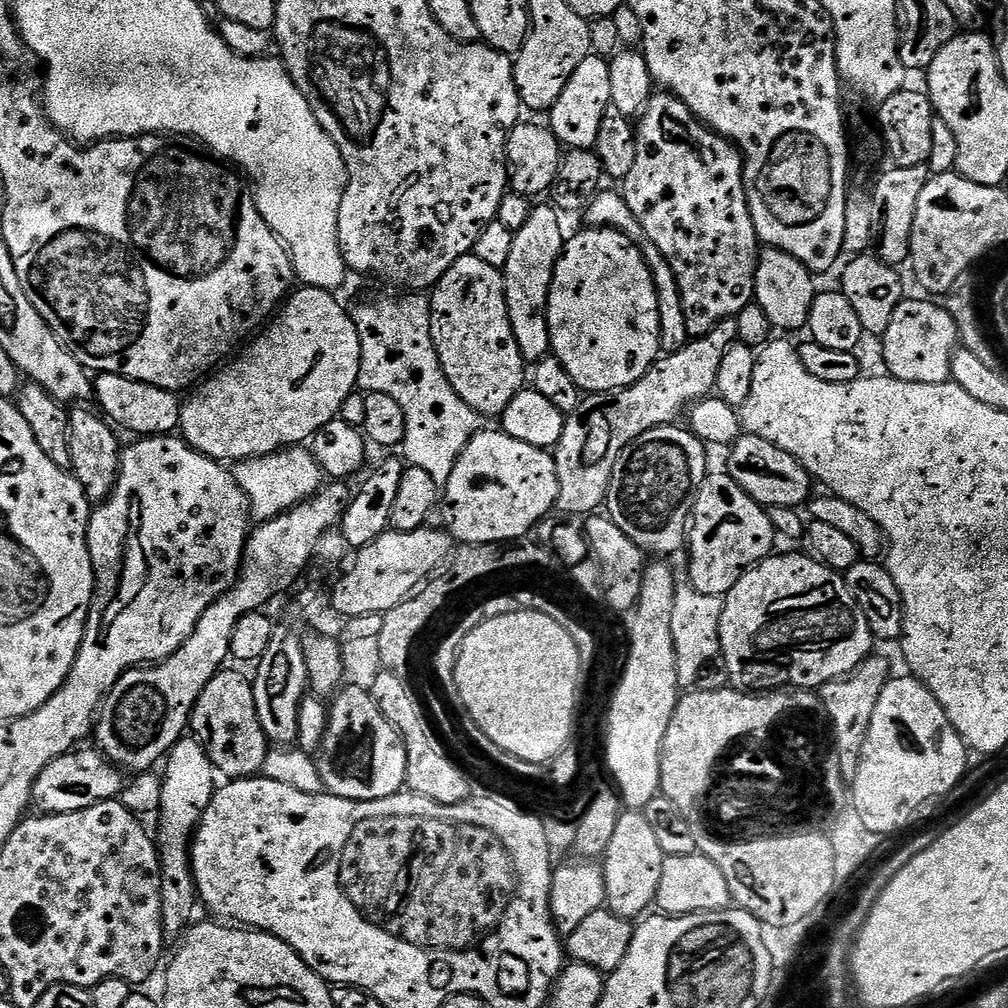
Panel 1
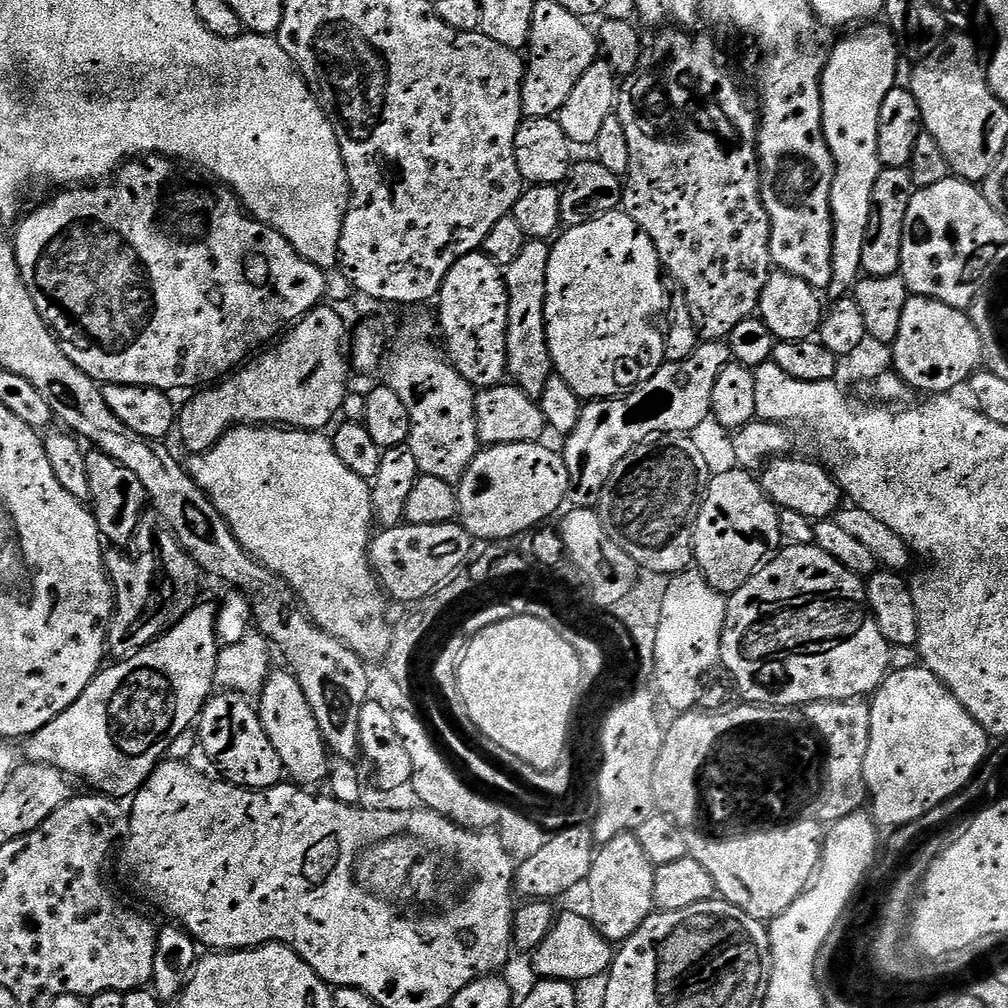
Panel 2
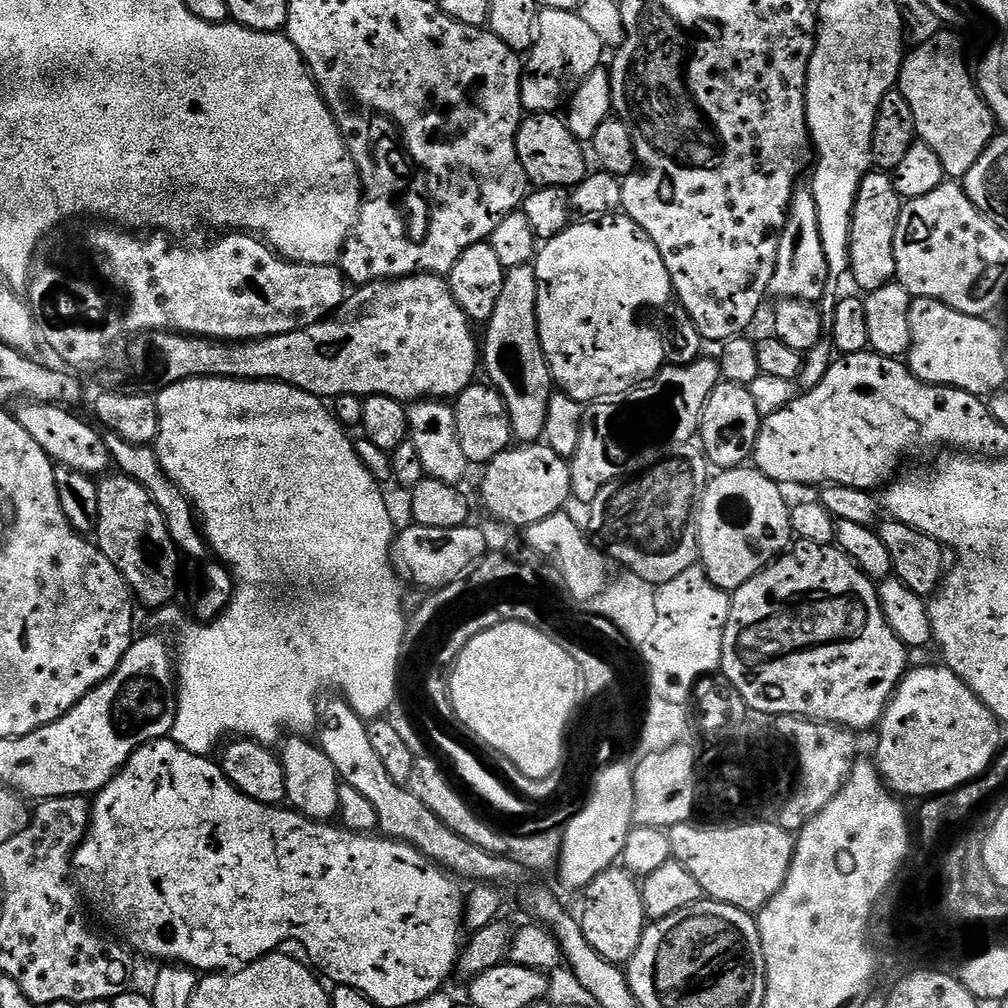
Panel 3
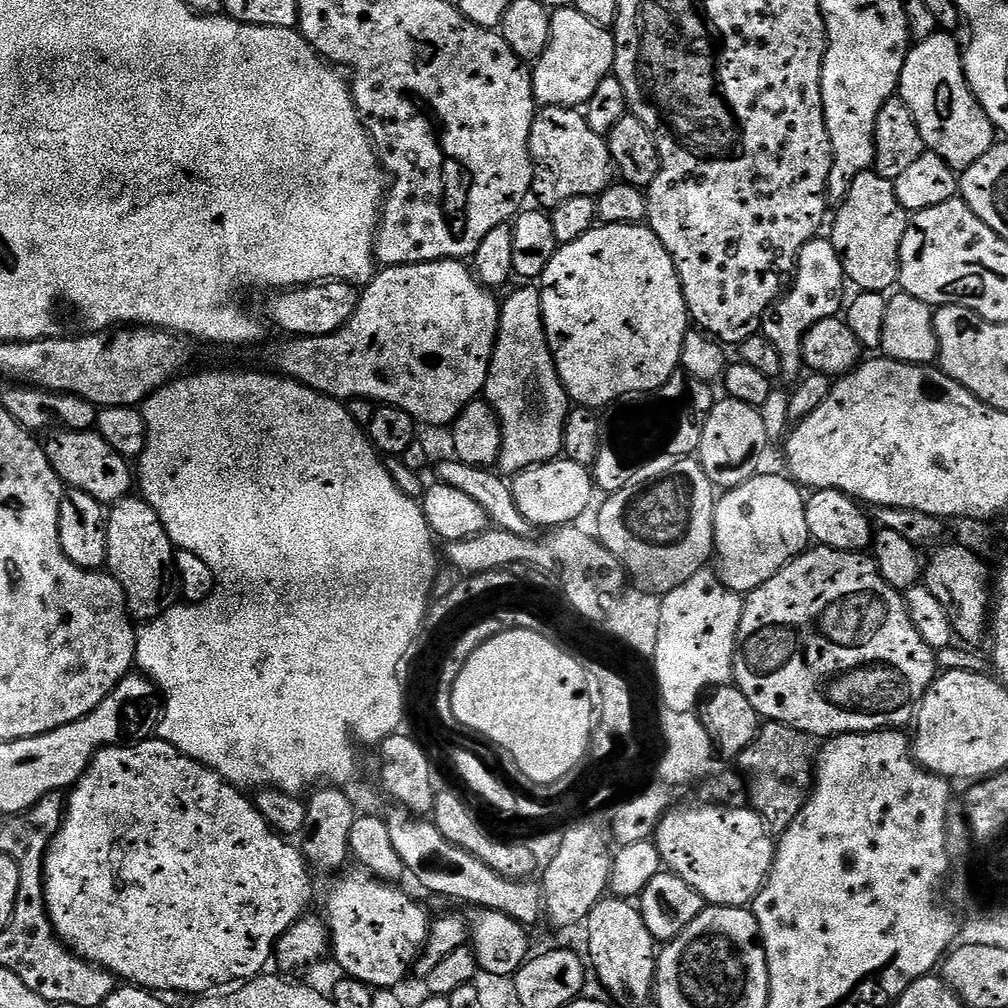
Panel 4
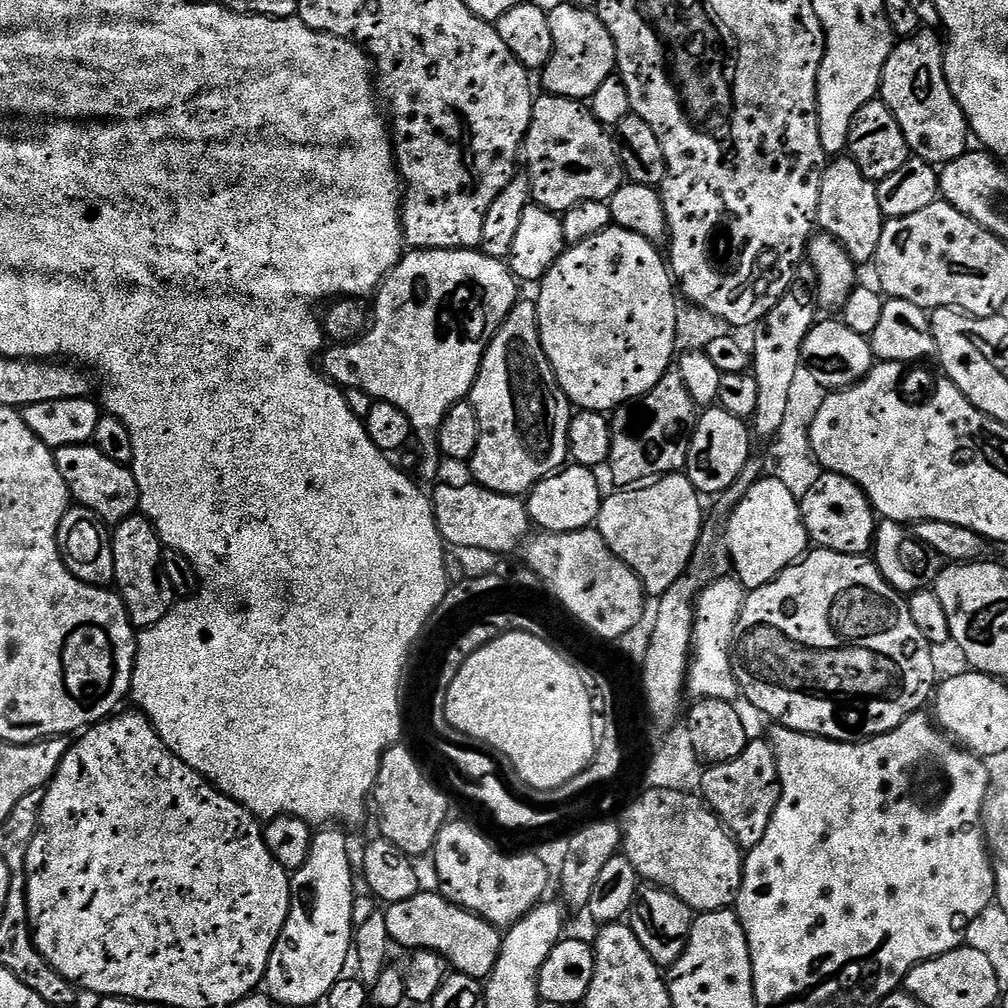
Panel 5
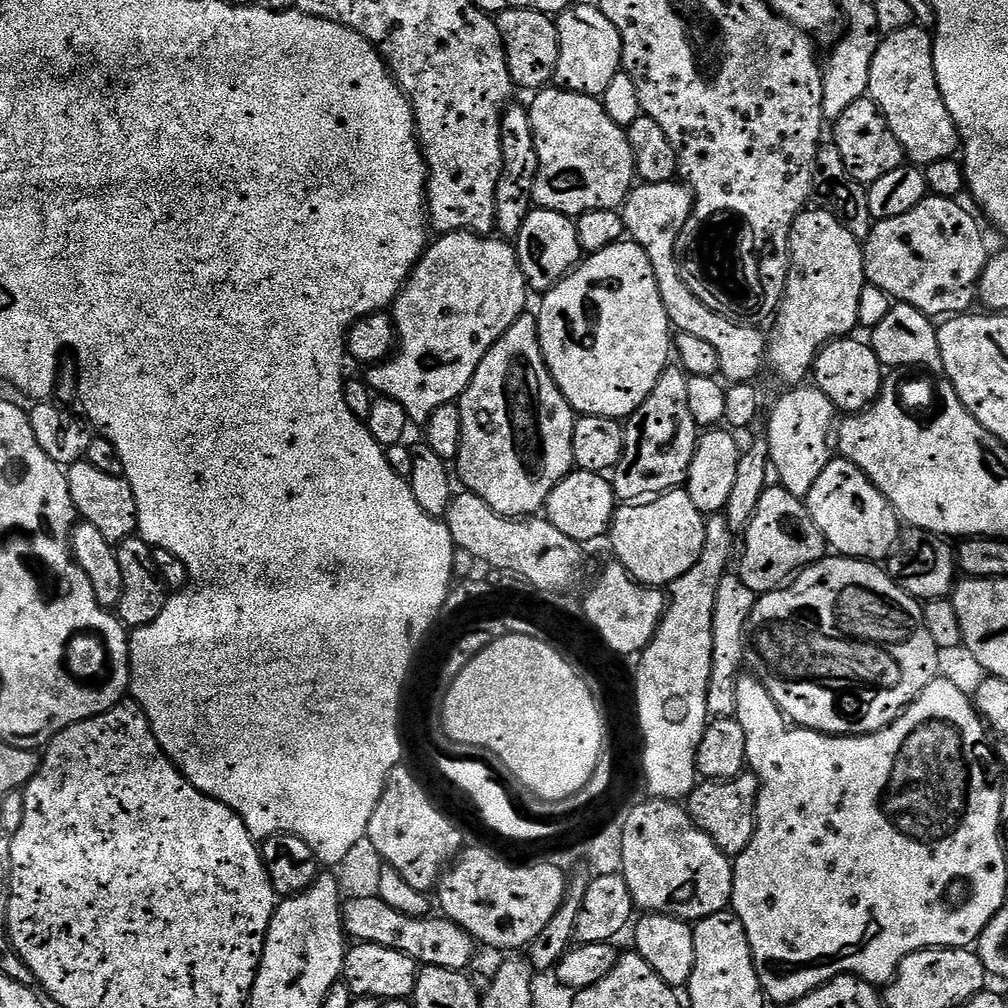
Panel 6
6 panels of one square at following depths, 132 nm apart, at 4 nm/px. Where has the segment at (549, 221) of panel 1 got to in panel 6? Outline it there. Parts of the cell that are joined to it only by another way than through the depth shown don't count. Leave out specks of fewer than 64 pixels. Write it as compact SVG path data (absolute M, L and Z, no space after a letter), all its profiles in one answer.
M525 314L518 317L514 322L514 326L510 326L510 330L506 330L506 334L502 334L500 341L484 355L482 362L476 368L474 378L468 384L468 389L460 397L458 407L460 409L460 417L462 418L462 442L460 443L458 465L460 464L460 476L464 479L463 487L469 492L478 494L478 498L486 501L499 516L510 516L513 518L535 517L539 513L536 511L539 508L541 511L547 505L548 496L554 490L554 486L558 486L558 482L562 482L567 478L568 473L573 471L574 426L578 419L577 413L573 412L571 406L566 402L562 390L558 390L558 386L546 366L544 355L540 349L535 315Z

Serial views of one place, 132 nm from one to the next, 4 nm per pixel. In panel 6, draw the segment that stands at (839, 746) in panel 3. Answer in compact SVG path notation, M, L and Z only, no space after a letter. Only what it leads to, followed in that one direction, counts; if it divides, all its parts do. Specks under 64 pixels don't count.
M746 770L732 780L700 782L686 797L686 807L690 818L702 832L710 834L714 846L730 858L735 858L750 846L756 829L756 799L760 793L760 779L756 773Z

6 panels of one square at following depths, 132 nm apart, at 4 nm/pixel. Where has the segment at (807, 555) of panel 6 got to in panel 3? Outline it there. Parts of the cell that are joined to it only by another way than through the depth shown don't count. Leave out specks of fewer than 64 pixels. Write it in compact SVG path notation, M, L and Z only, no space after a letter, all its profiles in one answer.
M741 466L713 475L704 489L698 509L700 560L710 582L731 594L754 578L769 564L789 551L794 540L790 504L784 501L781 485L752 466Z

